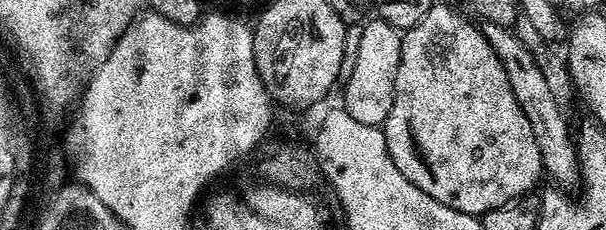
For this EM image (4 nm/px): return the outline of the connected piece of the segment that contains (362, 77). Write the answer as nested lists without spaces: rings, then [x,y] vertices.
[[[377,17],[371,19],[370,24],[367,22],[362,27],[362,32],[360,33],[360,50],[356,53],[356,66],[352,69],[352,78],[344,84],[344,91],[346,91],[344,106],[346,112],[352,117],[356,117],[356,121],[360,121],[360,125],[382,127],[386,122],[388,113],[392,109],[392,101],[394,100],[396,69],[400,69],[400,49],[402,48],[403,32],[390,23],[385,23],[383,19]]]

